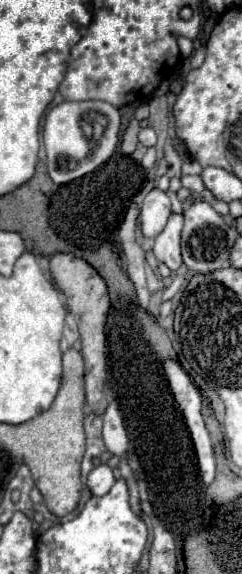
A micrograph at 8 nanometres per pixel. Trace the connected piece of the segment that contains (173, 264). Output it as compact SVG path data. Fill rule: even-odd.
M171 214L165 230L155 238L153 254L159 262L163 262L169 270L179 270L181 260L181 228L183 228L183 216Z

